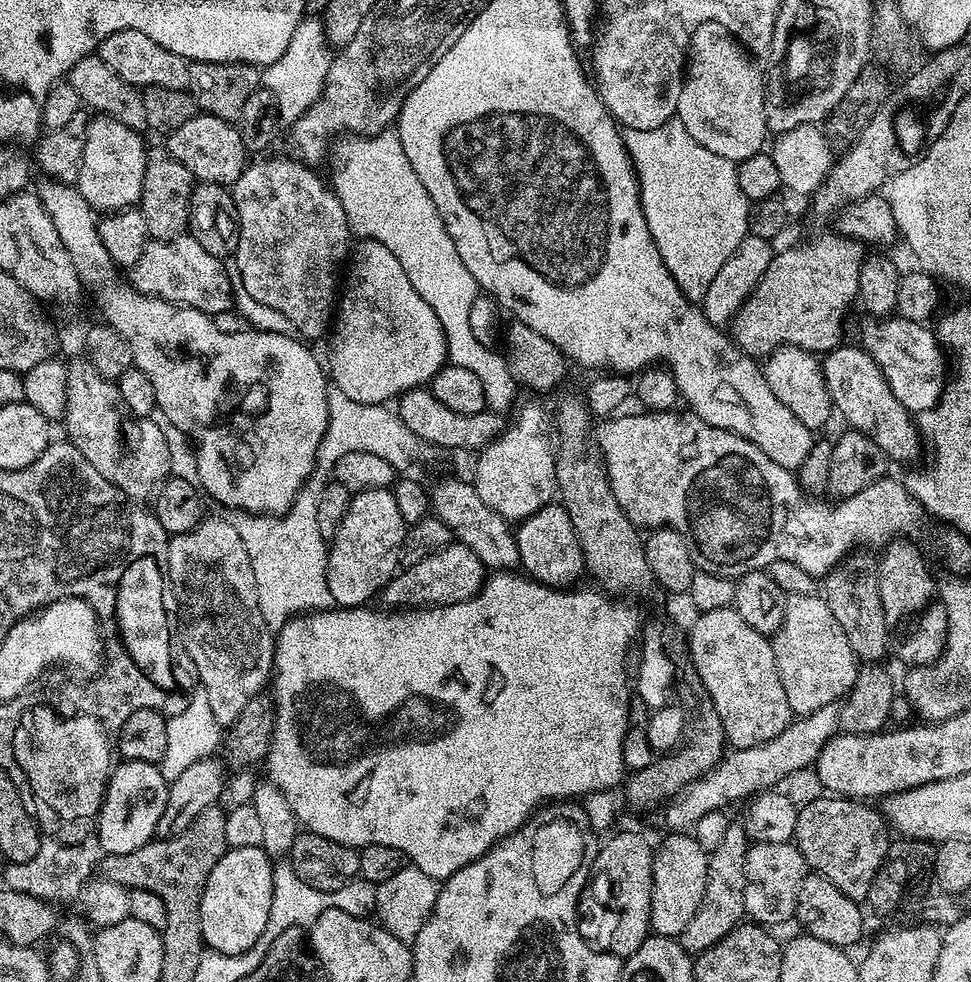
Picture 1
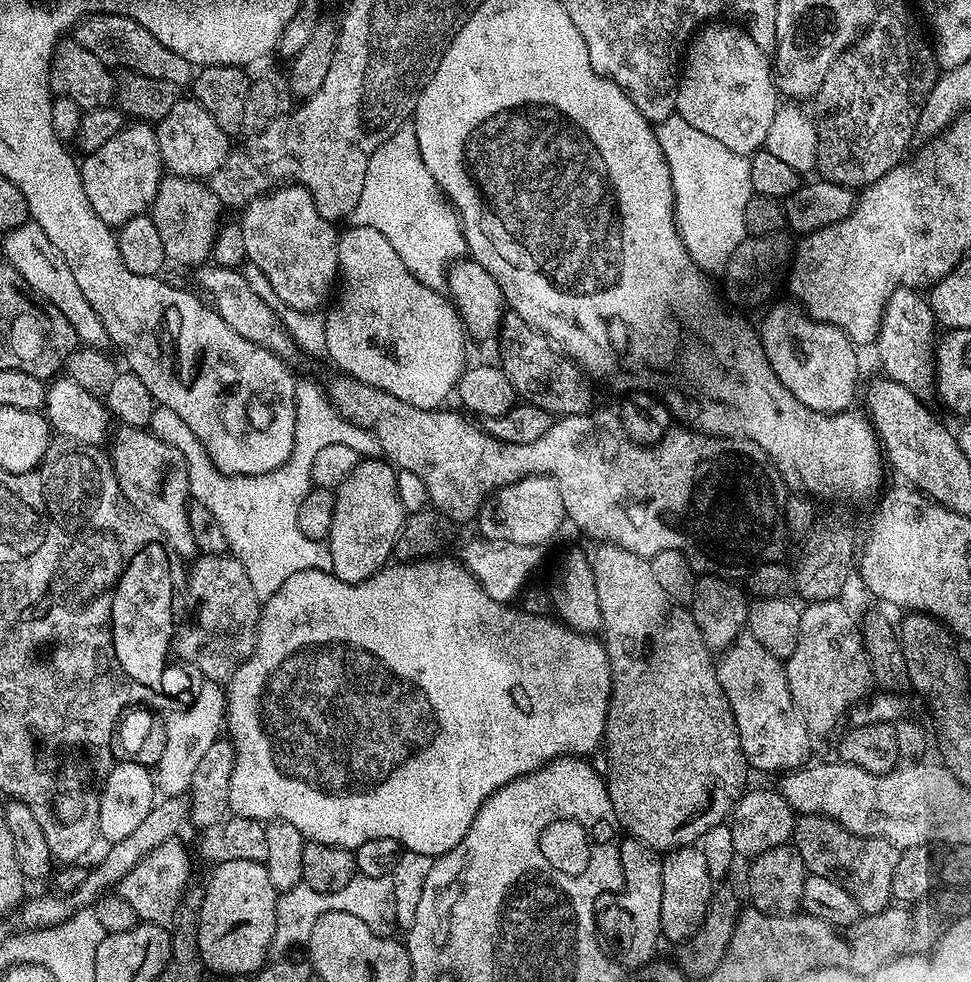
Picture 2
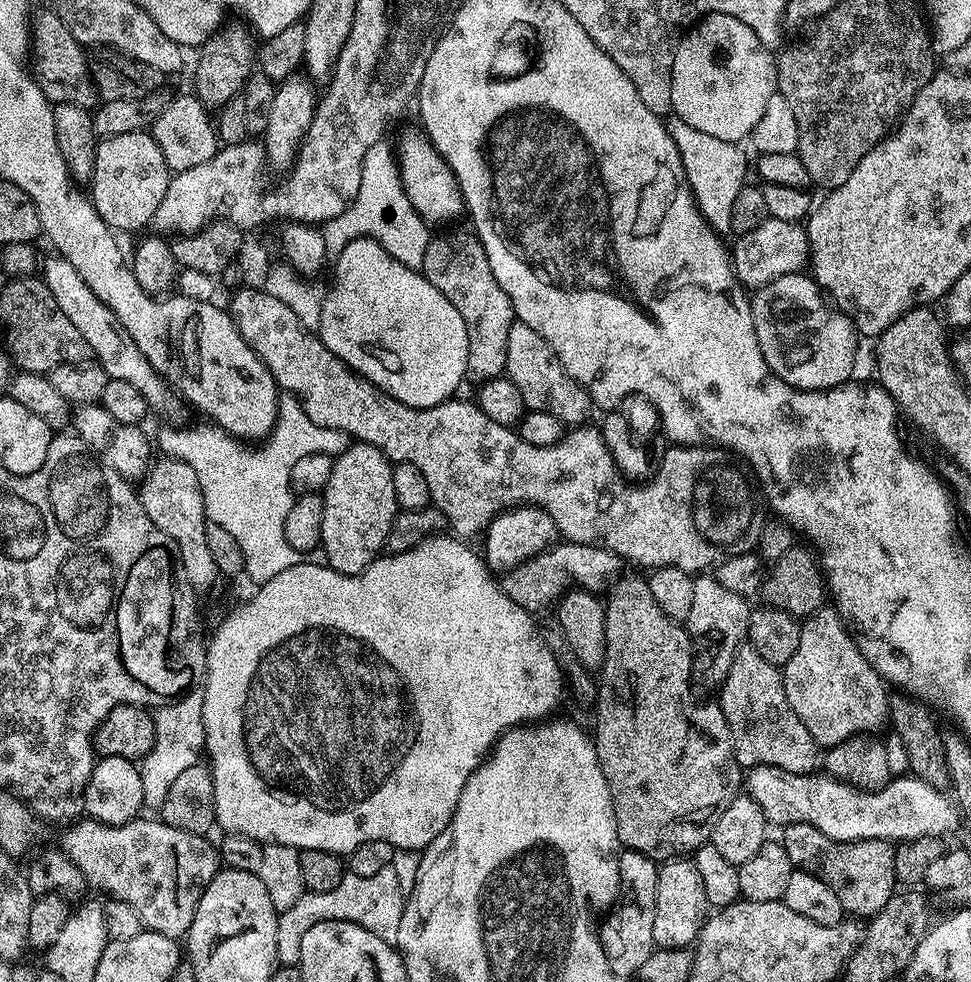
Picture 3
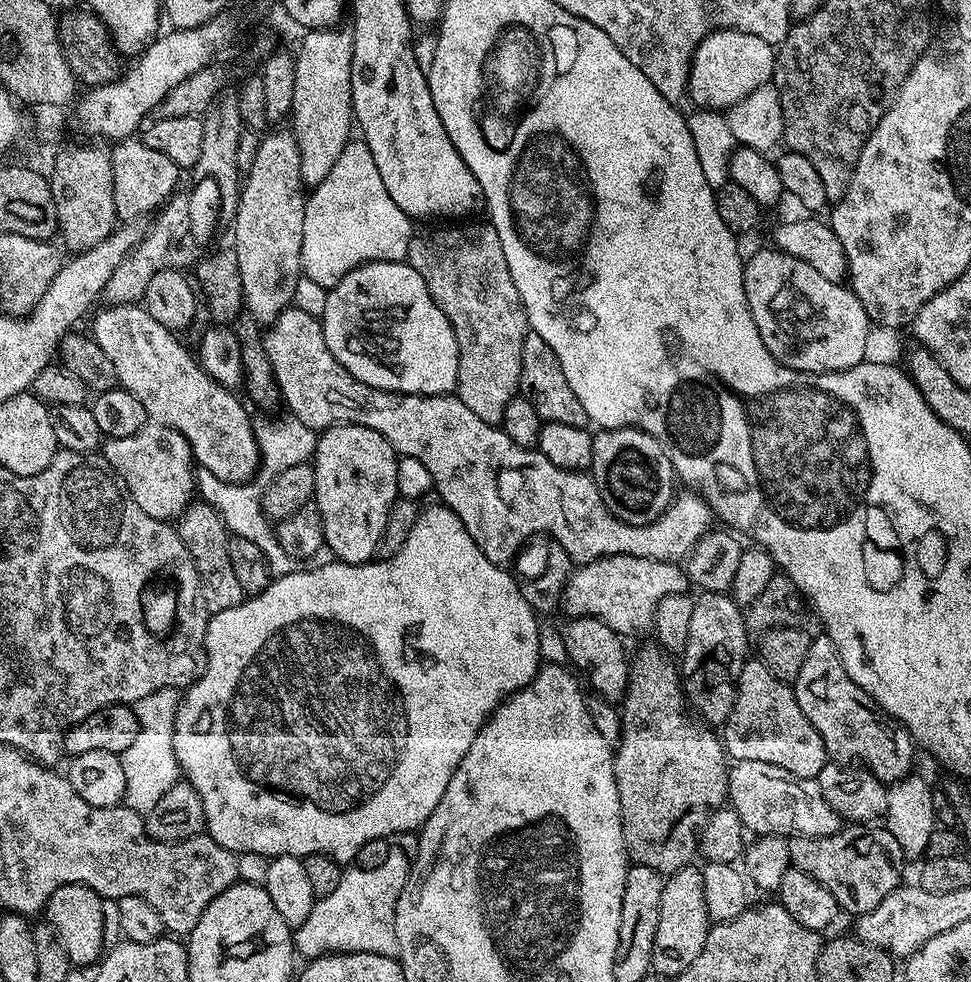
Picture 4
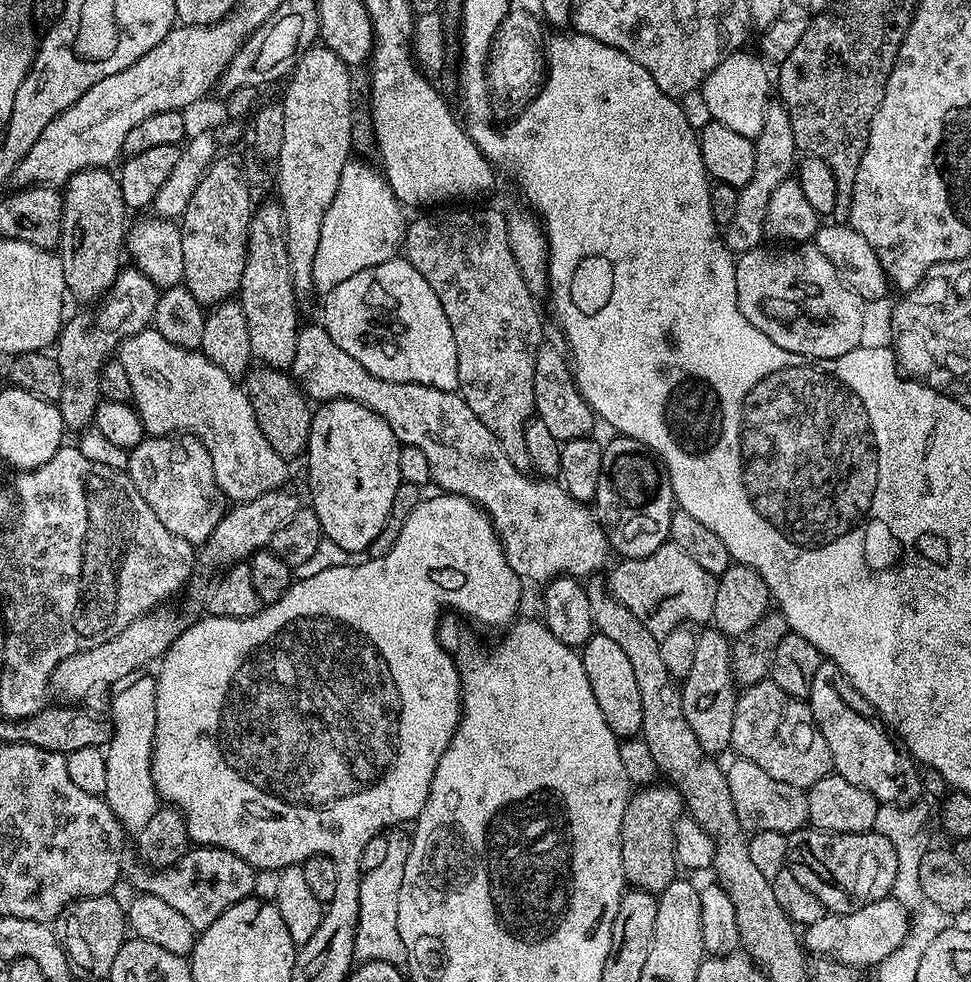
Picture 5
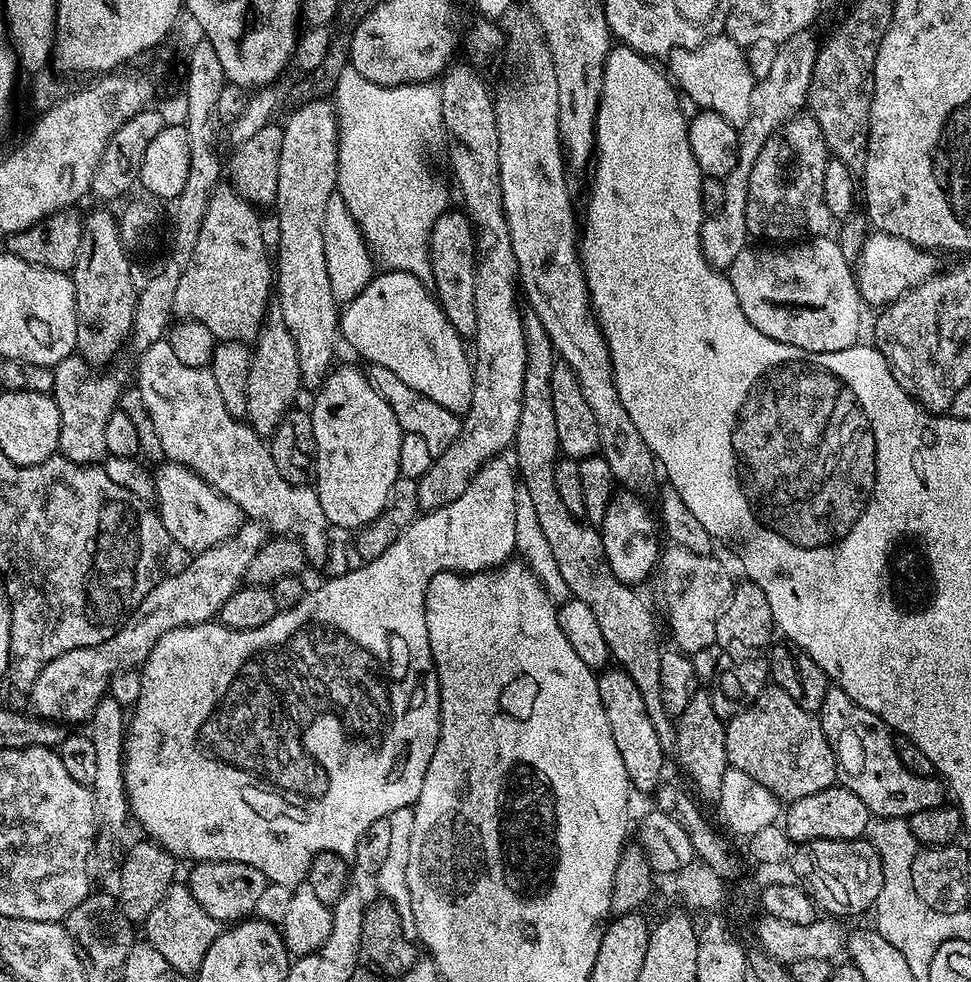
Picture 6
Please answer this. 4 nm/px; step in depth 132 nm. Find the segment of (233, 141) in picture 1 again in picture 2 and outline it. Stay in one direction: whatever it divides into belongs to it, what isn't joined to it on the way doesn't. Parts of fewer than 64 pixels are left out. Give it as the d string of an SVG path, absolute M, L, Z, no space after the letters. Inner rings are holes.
M181 102L174 110L170 110L170 114L159 117L157 124L160 125L155 125L154 131L158 150L162 150L164 171L171 179L173 176L176 180L188 180L184 182L200 182L218 170L222 162L226 162L230 142L221 134L218 126L214 126L210 114L199 103Z

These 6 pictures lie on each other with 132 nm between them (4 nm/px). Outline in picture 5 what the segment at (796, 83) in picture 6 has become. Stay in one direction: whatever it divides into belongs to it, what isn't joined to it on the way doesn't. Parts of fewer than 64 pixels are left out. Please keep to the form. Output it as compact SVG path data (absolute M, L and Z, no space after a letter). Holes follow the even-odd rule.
M776 102L771 105L766 114L764 128L754 140L756 153L754 154L754 178L745 188L739 189L738 214L729 224L723 225L722 235L724 245L734 254L749 252L761 247L765 243L764 223L766 210L770 206L770 198L774 190L783 180L793 175L798 164L798 149L794 142L794 130L790 130L790 118L783 104Z

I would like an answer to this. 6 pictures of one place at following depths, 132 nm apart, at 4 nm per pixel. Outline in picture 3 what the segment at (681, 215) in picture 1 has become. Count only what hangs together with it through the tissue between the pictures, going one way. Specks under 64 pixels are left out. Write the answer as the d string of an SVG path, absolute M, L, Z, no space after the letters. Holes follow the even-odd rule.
M669 115L666 123L668 133L678 146L682 170L686 174L696 205L704 215L704 221L718 234L731 233L730 210L734 206L734 198L738 198L738 190L749 179L750 156L748 160L740 144L722 142L722 138L713 138L710 134L694 130L694 126L686 126L686 122L682 122L682 118L677 116Z

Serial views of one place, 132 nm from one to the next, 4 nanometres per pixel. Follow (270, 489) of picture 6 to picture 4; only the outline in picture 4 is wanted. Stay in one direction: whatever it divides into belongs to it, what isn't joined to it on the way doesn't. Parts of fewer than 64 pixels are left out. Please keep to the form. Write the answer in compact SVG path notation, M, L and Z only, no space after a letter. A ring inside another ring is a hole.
M134 303L104 306L90 335L109 356L120 379L119 387L130 390L146 406L149 421L182 433L200 468L210 470L224 484L242 484L257 475L260 447L253 417L248 417L247 410L236 401L233 389L223 388L200 367L197 357L176 341L177 333L162 326L162 322L154 322L144 307Z

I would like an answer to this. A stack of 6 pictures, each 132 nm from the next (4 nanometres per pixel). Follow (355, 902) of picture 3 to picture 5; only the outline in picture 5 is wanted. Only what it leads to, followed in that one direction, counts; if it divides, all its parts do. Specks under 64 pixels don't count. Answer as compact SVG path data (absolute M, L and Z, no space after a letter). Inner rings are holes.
M400 830L387 833L386 859L374 870L364 872L358 897L357 936L354 938L355 959L360 962L377 960L397 966L407 965L408 951L402 934L398 934L398 890L402 890L402 874L406 871L406 858L410 858L410 840Z

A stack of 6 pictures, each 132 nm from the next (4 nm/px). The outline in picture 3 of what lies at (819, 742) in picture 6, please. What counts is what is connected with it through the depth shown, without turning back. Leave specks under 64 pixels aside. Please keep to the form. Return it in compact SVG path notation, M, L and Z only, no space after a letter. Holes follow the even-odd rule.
M744 642L736 649L730 670L719 685L718 703L732 735L732 749L741 769L760 764L807 776L818 768L818 745L790 706L784 678L777 665L766 662L758 650Z

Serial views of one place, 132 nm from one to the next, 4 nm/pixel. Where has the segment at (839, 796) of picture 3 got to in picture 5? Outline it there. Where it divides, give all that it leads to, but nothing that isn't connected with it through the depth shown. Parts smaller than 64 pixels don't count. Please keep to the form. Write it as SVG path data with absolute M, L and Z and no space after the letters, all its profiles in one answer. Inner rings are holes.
M733 759L726 771L730 782L730 798L734 798L734 810L744 831L751 834L762 830L774 830L785 834L805 827L808 824L808 794L805 789L790 786L770 778L766 770L754 766L749 760Z

